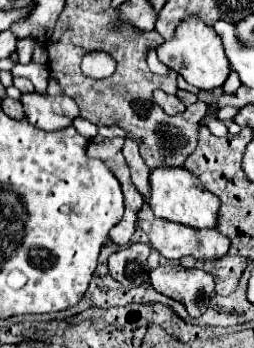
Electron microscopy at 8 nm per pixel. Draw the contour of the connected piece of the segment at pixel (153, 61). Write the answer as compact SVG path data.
M149 49L147 53L147 64L151 72L159 75L169 75L172 70L159 61L156 49Z

